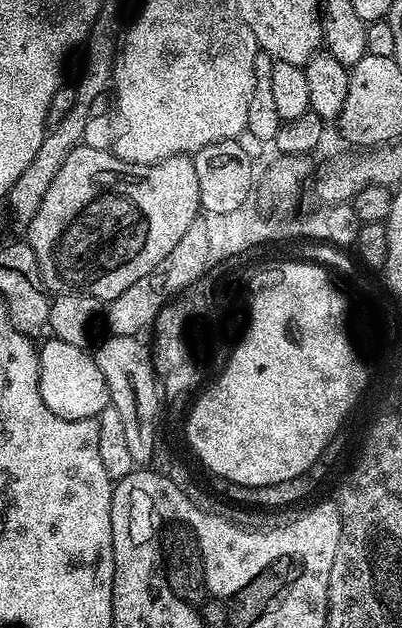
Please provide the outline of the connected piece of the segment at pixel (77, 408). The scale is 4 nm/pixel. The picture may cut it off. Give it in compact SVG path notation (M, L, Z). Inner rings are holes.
M49 337L45 341L39 347L39 393L43 397L43 405L47 405L55 417L63 417L67 421L96 419L102 409L110 406L109 386L96 358L90 352L88 355L85 347L76 347L62 339Z

